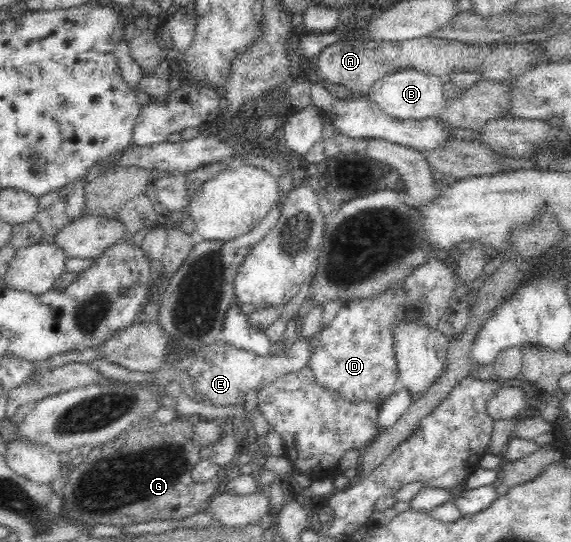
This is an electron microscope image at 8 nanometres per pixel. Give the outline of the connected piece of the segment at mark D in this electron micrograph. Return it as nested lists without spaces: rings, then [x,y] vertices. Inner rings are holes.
[[[437,256],[418,266],[399,288],[394,286],[372,299],[362,298],[344,303],[331,323],[316,334],[308,363],[316,384],[348,402],[372,402],[374,406],[380,407],[400,387],[393,327],[398,322],[418,322],[432,331],[436,330],[458,283],[455,272],[444,263],[441,256]]]

